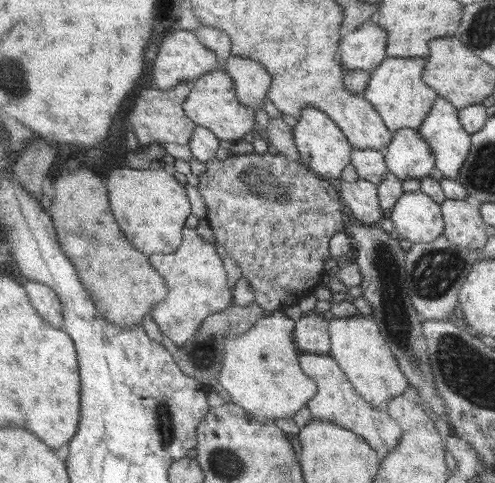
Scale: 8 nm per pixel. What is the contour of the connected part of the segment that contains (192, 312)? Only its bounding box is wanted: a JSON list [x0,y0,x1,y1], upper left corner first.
[152,227,234,347]

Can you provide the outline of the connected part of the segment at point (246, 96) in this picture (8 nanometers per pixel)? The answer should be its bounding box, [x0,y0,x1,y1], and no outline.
[223,55,271,112]

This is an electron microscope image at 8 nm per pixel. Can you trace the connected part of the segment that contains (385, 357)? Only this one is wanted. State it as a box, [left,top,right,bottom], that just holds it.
[328,316,408,411]

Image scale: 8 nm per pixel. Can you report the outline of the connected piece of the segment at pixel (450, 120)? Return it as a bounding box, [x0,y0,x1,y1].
[418,95,471,181]

